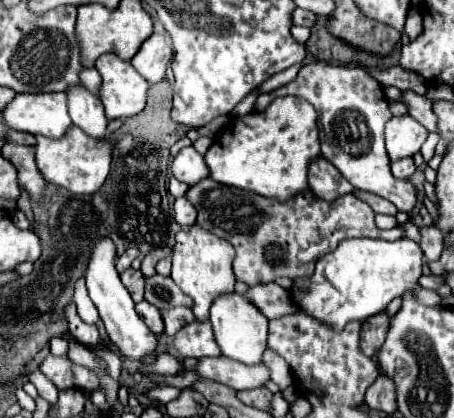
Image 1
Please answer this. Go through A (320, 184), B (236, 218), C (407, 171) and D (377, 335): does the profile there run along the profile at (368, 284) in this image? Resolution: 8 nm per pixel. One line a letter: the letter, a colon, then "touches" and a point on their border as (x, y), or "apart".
A: apart
B: touches (364, 237)
C: apart
D: touches (372, 314)

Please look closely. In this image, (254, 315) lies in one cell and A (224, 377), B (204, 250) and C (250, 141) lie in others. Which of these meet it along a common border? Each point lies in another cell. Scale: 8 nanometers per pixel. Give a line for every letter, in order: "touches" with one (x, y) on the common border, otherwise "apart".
A: touches (239, 361)
B: touches (213, 302)
C: apart

